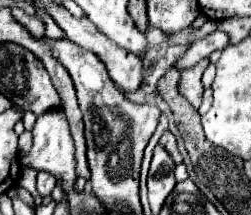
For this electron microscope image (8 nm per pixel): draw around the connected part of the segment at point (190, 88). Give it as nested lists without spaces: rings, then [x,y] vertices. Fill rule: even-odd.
[[[203,58],[197,62],[197,66],[183,70],[181,72],[181,82],[179,82],[179,92],[191,102],[193,108],[201,106],[201,96],[203,96],[203,84],[201,84],[201,74],[209,66],[209,58]]]

